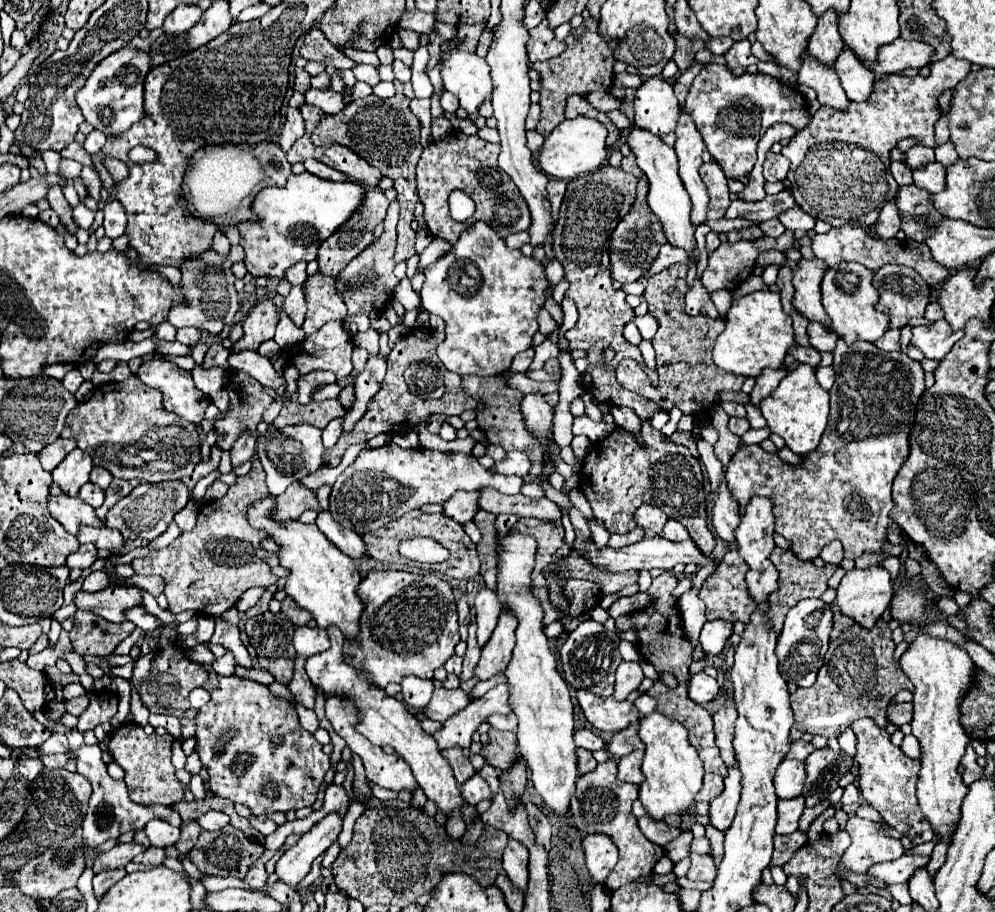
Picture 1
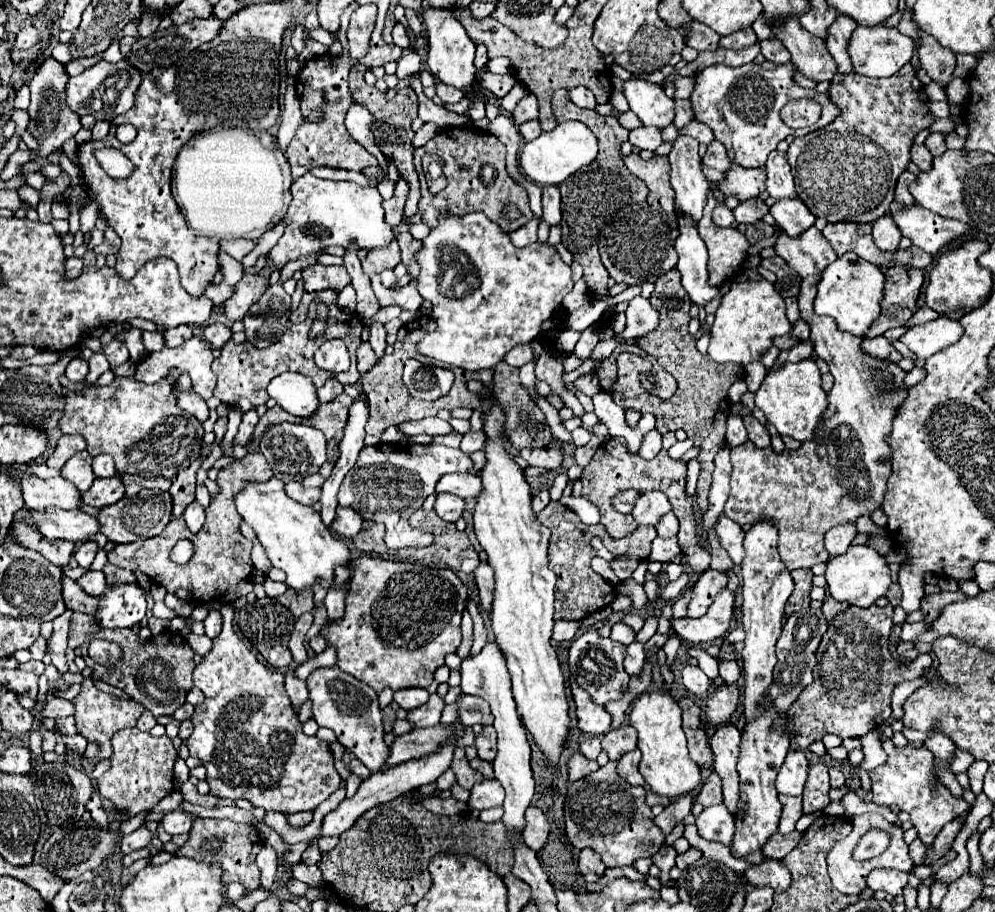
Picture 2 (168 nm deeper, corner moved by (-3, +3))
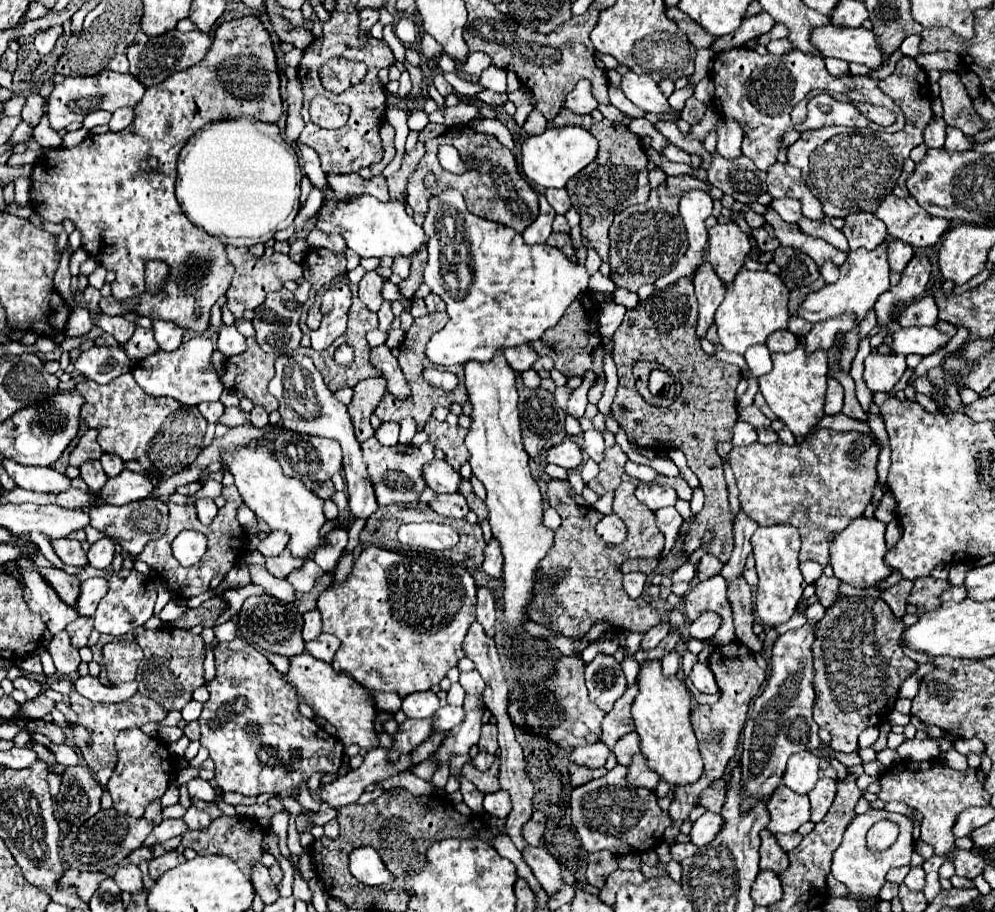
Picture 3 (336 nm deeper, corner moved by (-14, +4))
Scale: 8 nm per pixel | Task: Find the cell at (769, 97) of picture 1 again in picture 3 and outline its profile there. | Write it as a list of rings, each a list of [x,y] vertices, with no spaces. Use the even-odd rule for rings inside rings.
[[[735,48],[735,50],[729,50],[729,52],[719,52],[713,60],[713,68],[711,68],[711,78],[715,82],[715,96],[713,96],[713,106],[715,110],[721,114],[721,116],[727,116],[727,118],[733,118],[741,124],[743,128],[743,156],[751,158],[755,162],[755,166],[759,170],[767,170],[775,160],[777,160],[777,152],[779,152],[779,146],[781,146],[781,138],[785,136],[785,132],[789,130],[797,130],[797,132],[805,132],[805,130],[819,130],[823,126],[831,126],[831,124],[837,124],[837,126],[851,126],[851,128],[871,128],[871,130],[883,130],[883,132],[895,132],[895,130],[901,130],[903,128],[903,112],[897,108],[897,104],[879,90],[877,82],[867,78],[867,76],[849,76],[849,74],[843,74],[839,78],[831,76],[827,70],[825,70],[825,62],[823,58],[807,58],[803,52],[799,50],[793,50],[785,56],[773,56],[773,54],[765,54],[765,56],[759,56],[755,50],[751,48]],[[813,90],[823,90],[823,92],[843,92],[849,100],[853,100],[855,104],[873,104],[873,106],[885,106],[889,108],[893,114],[895,114],[895,122],[891,126],[881,126],[881,124],[875,124],[871,122],[867,116],[863,116],[863,112],[851,102],[851,104],[845,104],[845,106],[835,106],[831,108],[831,112],[823,114],[823,112],[809,112],[807,116],[807,122],[803,124],[793,124],[791,122],[791,110],[795,108],[795,104],[799,104],[809,92]]]

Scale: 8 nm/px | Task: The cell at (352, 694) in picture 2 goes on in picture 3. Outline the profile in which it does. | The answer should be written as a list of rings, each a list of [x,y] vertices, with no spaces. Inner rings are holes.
[[[303,652],[291,658],[291,668],[285,674],[285,678],[297,688],[301,702],[307,702],[317,716],[325,718],[329,724],[337,728],[337,738],[343,744],[357,744],[365,752],[379,748],[377,730],[375,730],[375,718],[377,718],[375,700],[371,692],[359,682],[355,682],[355,678],[351,678],[347,672],[337,672],[331,664],[321,662],[311,654]]]

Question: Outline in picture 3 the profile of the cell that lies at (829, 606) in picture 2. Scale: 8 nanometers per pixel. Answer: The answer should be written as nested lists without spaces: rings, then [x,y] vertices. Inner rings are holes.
[[[821,576],[821,578],[815,582],[819,602],[821,602],[825,608],[833,606],[837,600],[843,598],[843,594],[839,592],[839,586],[841,586],[841,582],[839,582],[837,578],[827,578],[827,576]]]

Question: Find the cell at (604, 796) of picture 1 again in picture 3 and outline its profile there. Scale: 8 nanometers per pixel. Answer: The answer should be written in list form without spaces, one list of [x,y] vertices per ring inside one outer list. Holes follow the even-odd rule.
[[[615,766],[603,778],[577,786],[571,792],[571,822],[587,852],[609,850],[615,856],[643,854],[655,850],[663,840],[665,828],[673,826],[669,814],[657,806],[655,792],[631,786],[625,776],[627,766]]]

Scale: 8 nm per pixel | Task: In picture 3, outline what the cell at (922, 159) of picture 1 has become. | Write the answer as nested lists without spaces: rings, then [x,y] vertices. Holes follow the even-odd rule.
[[[947,126],[947,140],[945,140],[945,150],[947,152],[957,152],[957,150],[967,150],[971,146],[969,138],[959,130]]]

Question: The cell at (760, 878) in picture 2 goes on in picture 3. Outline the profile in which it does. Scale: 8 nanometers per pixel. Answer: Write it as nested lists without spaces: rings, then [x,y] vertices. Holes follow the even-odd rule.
[[[769,830],[761,832],[761,850],[759,850],[759,854],[761,854],[761,862],[759,862],[761,870],[771,870],[775,874],[781,874],[789,868],[787,854],[781,850],[781,846],[777,844],[775,836]]]

